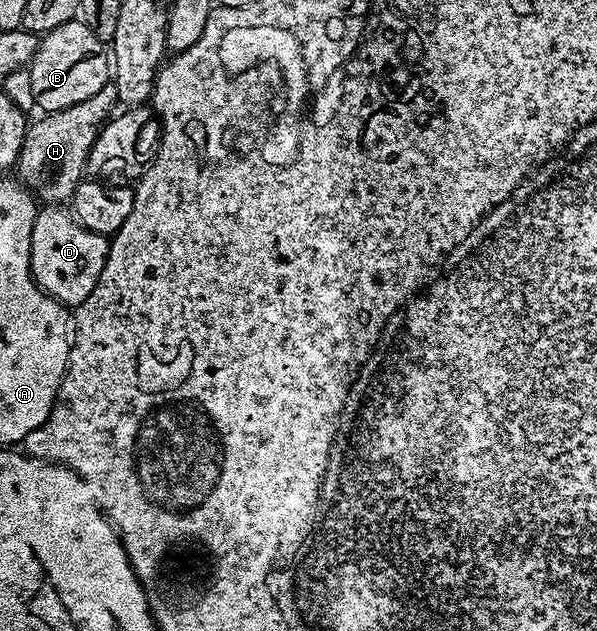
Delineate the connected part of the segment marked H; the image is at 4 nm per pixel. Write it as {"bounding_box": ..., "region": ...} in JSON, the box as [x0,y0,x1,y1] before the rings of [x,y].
{"bounding_box":[17,83,116,207],"region":[[[109,83],[88,101],[65,107],[54,114],[55,125],[46,125],[39,121],[28,128],[19,152],[17,177],[44,206],[59,207],[70,202],[79,182],[84,180],[89,151],[100,129],[112,116],[111,104],[116,104],[116,101],[115,86]]]}

